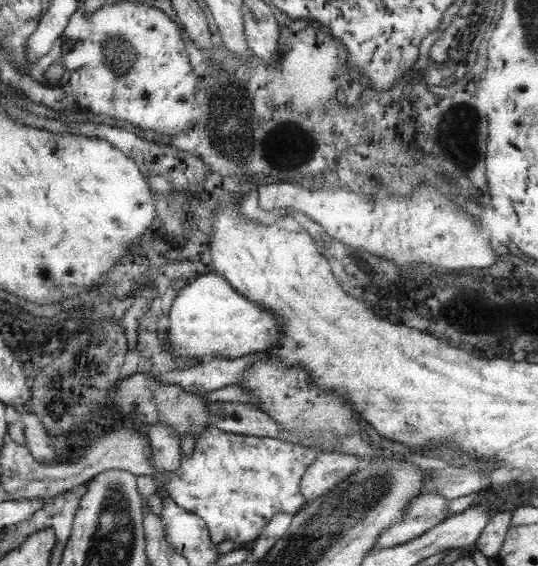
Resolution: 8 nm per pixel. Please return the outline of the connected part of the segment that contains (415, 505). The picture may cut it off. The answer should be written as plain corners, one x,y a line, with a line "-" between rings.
433,492
421,493
416,499
414,499
407,507
404,517
398,520
397,523
393,523
391,527
386,528
379,538
377,539
376,546
373,548
391,548
391,546
397,546
398,544
405,544
422,534
425,534
427,530
431,530
434,526
441,524
443,519
449,517
448,509
449,499
442,497
441,494

